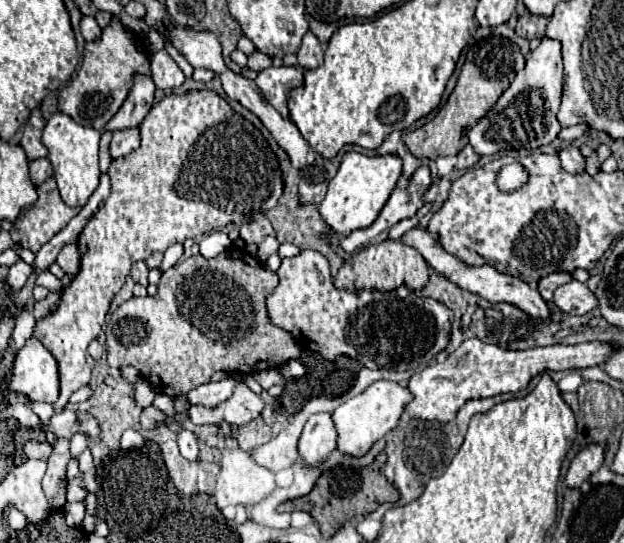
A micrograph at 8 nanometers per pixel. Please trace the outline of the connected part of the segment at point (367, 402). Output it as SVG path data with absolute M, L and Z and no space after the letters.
M375 381L361 395L339 405L331 415L337 429L337 449L351 457L363 457L373 447L375 441L379 441L391 429L397 427L397 421L411 399L413 397L407 387L395 381Z

